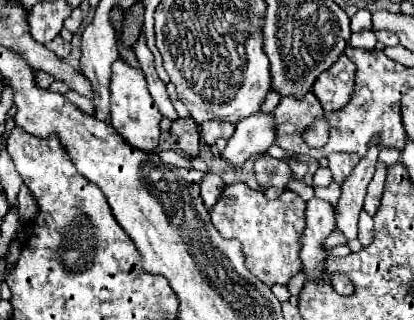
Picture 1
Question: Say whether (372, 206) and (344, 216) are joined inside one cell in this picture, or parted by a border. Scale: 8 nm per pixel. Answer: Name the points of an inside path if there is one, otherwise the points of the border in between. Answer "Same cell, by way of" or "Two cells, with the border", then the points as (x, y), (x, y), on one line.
Two cells, with the border (363, 210), (365, 195), (369, 183), (371, 183), (371, 181), (373, 180), (373, 175), (376, 166), (378, 165), (378, 162)

